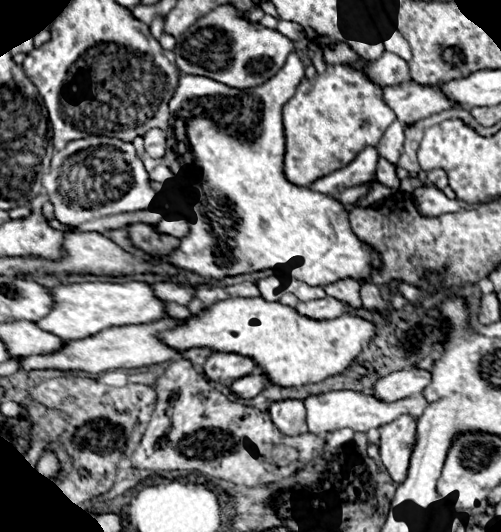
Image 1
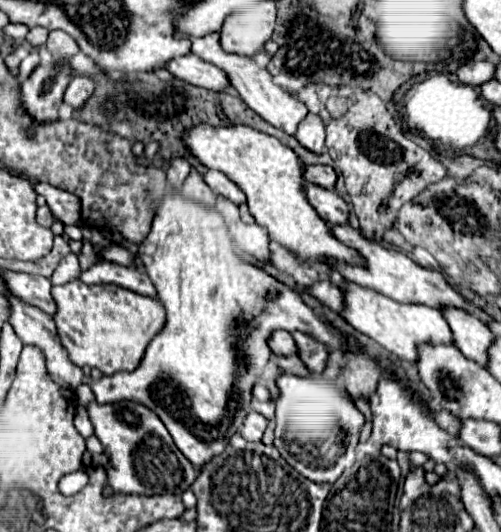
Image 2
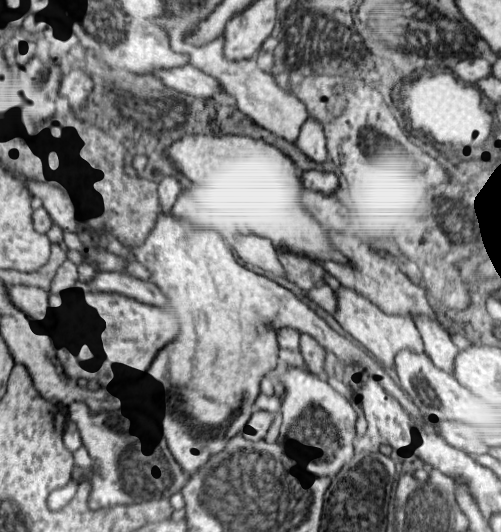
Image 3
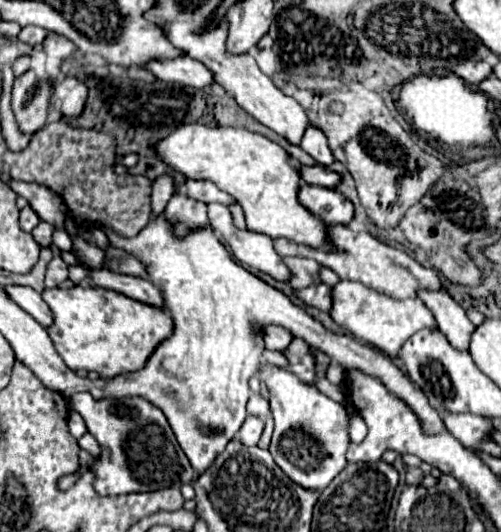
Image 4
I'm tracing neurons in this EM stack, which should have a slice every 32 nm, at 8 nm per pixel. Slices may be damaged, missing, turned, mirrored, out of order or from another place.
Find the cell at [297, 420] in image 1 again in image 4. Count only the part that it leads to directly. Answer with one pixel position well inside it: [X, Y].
[314, 144]

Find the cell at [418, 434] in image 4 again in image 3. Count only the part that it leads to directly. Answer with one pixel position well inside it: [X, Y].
[386, 422]

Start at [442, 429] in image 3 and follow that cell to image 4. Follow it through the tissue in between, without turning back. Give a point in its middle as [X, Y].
[474, 432]

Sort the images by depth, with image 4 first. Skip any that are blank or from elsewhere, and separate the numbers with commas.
4, 3, 2, 1

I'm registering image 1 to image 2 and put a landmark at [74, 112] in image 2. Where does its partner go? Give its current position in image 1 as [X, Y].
[478, 288]

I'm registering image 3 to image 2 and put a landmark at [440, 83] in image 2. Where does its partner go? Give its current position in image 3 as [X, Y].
[441, 82]

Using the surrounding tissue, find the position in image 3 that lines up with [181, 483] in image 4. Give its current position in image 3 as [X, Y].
[170, 492]

